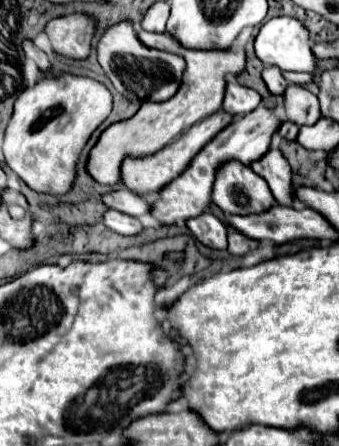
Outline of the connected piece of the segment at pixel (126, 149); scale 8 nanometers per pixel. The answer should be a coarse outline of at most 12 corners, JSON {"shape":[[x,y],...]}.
{"shape":[[183,50],[177,94],[111,124],[89,174],[121,182],[125,158],[159,152],[219,112],[245,50]]}

